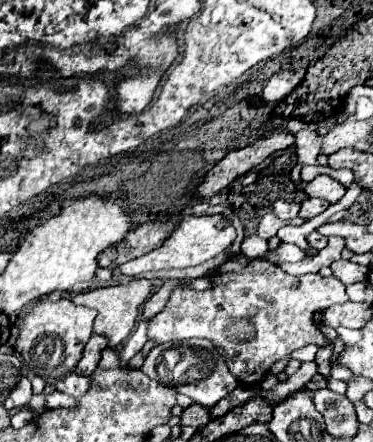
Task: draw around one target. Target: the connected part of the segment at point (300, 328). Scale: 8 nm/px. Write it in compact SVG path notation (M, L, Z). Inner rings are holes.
M242 254L220 264L210 276L210 288L192 290L188 286L178 286L172 290L166 306L148 324L148 340L154 344L178 342L188 338L210 340L218 354L226 360L230 372L246 386L254 386L264 376L268 376L270 366L290 356L294 350L316 344L324 348L330 340L318 330L314 322L314 312L340 304L348 300L346 286L336 278L322 278L320 274L290 276L280 270L278 264L264 260L264 274L256 273L256 261ZM250 320L256 328L256 336L248 342L230 340L232 332L228 328L238 328L238 322Z

